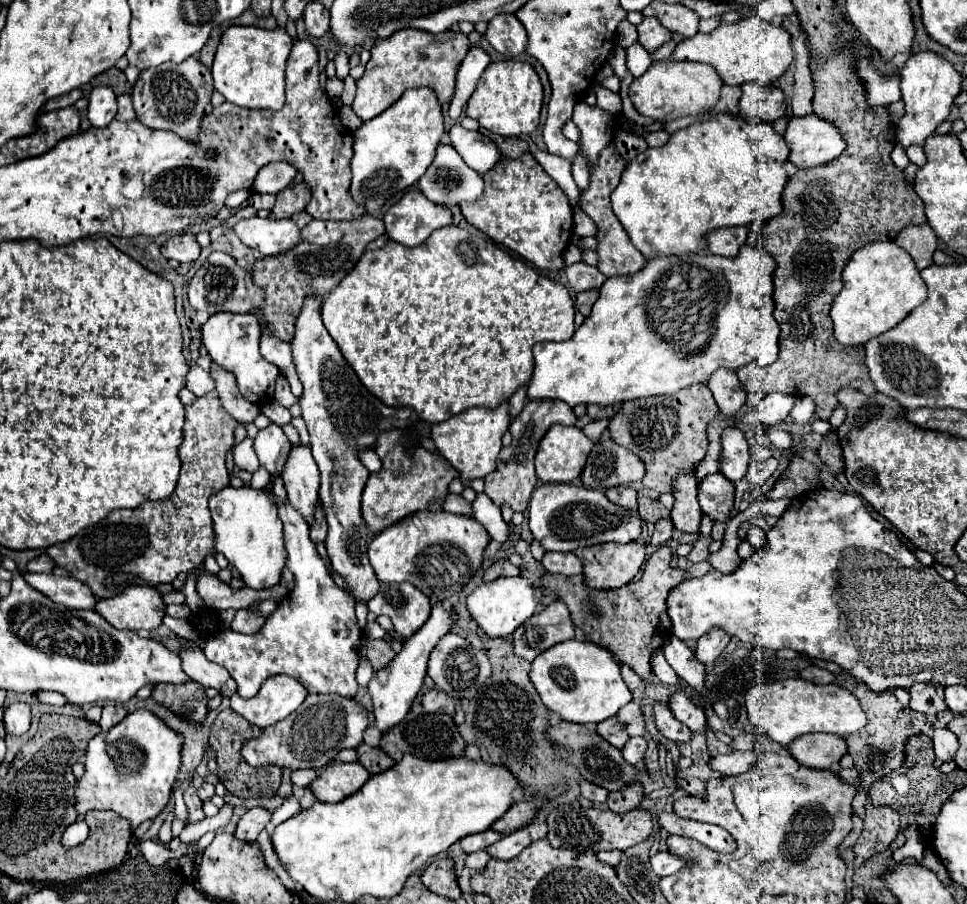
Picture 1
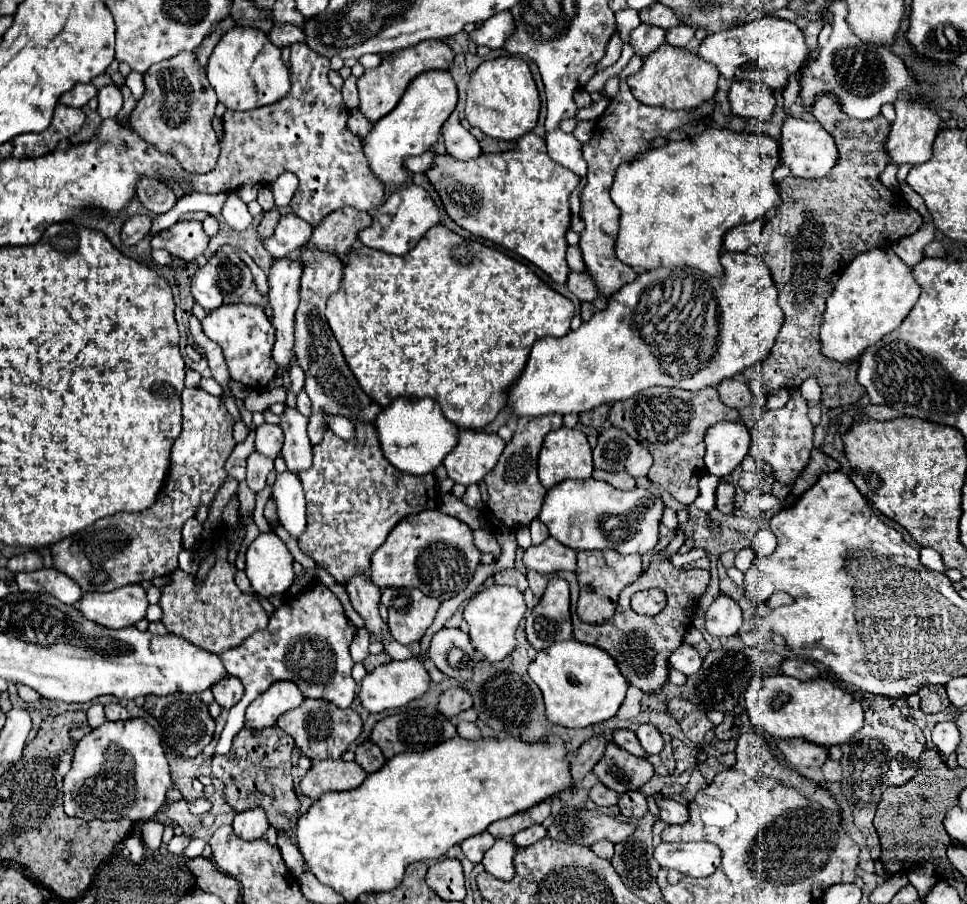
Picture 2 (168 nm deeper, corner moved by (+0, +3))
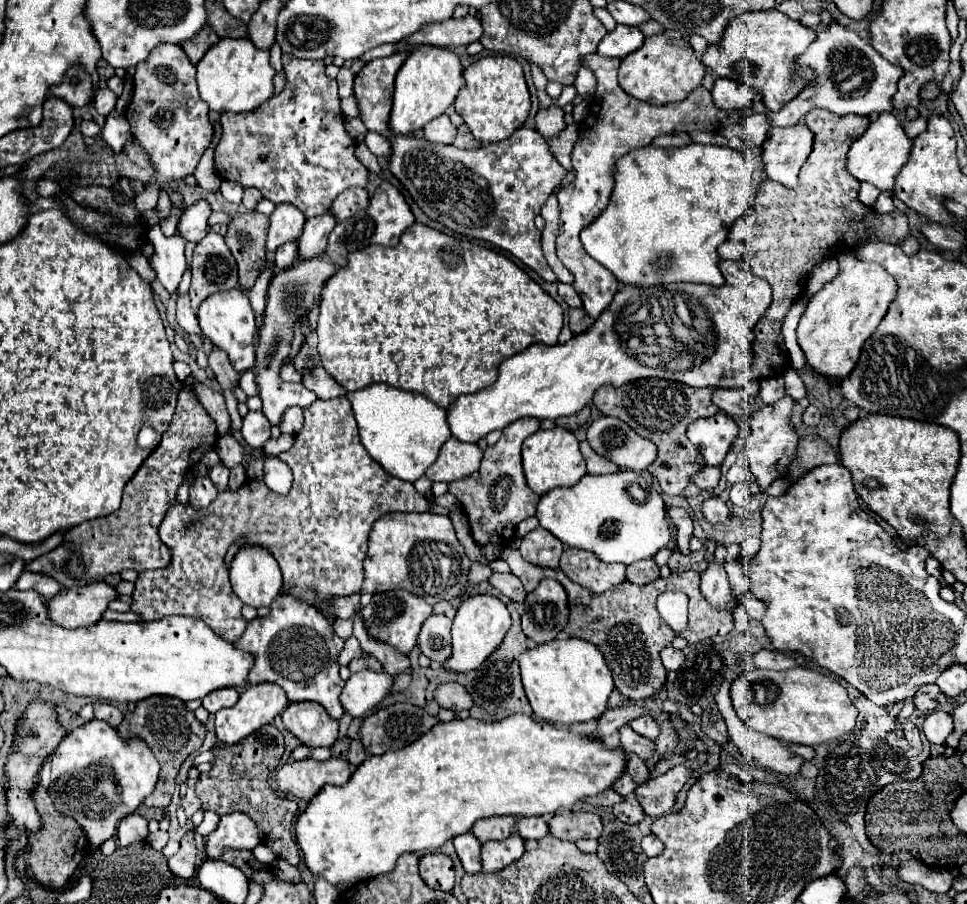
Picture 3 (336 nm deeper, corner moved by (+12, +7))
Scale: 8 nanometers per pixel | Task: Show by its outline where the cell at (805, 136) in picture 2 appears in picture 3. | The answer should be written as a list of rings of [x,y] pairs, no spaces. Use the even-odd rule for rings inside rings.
[[[798,124],[792,128],[774,128],[770,130],[768,140],[764,142],[764,170],[766,178],[780,182],[788,188],[798,186],[798,172],[808,160],[814,144],[814,134]]]

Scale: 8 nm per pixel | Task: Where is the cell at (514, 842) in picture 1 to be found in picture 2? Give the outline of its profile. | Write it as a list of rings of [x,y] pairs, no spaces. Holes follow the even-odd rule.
[[[534,824],[534,826],[530,826],[530,828],[526,828],[526,830],[518,832],[518,834],[514,834],[514,836],[512,836],[512,842],[514,842],[518,848],[522,848],[522,846],[530,846],[530,844],[542,840],[544,836],[546,836],[546,828]]]

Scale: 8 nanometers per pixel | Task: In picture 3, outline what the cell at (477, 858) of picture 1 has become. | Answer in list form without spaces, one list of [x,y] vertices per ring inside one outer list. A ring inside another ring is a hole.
[[[512,834],[504,842],[484,842],[482,844],[484,872],[502,870],[508,864],[516,862],[522,854],[524,854],[524,840],[518,834]]]

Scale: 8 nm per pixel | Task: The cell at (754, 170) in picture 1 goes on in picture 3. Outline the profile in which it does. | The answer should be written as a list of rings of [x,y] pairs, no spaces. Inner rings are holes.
[[[690,144],[684,148],[654,148],[654,146],[646,146],[646,148],[638,148],[632,150],[630,154],[622,156],[622,160],[618,160],[616,166],[616,184],[610,196],[610,204],[606,206],[606,210],[590,224],[582,230],[580,240],[584,244],[584,250],[598,262],[602,264],[606,270],[610,270],[614,274],[614,278],[620,284],[630,284],[630,286],[638,286],[638,288],[650,288],[650,286],[666,286],[666,284],[678,284],[678,282],[692,282],[692,284],[710,284],[710,286],[722,286],[724,284],[724,276],[720,274],[718,262],[718,246],[726,240],[728,230],[732,226],[732,222],[744,214],[744,210],[750,206],[752,202],[752,188],[754,188],[754,166],[756,166],[756,156],[754,152],[738,152],[734,148],[728,146],[704,146],[704,144]]]

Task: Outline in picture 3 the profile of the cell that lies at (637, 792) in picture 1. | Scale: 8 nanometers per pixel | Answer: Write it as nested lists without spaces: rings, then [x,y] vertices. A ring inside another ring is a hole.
[[[624,800],[620,804],[614,804],[614,816],[626,824],[640,824],[640,820],[644,818],[644,810],[640,808],[640,804],[636,800]]]

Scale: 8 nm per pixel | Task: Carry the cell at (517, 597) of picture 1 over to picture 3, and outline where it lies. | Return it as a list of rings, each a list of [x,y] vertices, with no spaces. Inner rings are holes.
[[[478,594],[478,596],[470,596],[466,598],[454,618],[454,626],[452,626],[452,654],[446,660],[446,664],[442,664],[444,670],[448,672],[470,672],[476,670],[502,642],[502,636],[506,636],[510,628],[510,612],[506,608],[506,604],[496,598],[494,594]]]

